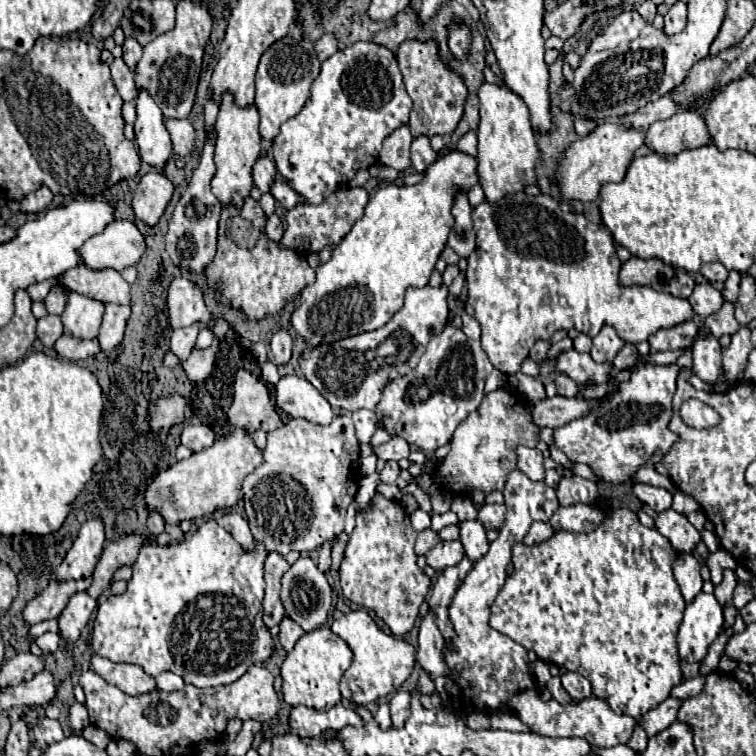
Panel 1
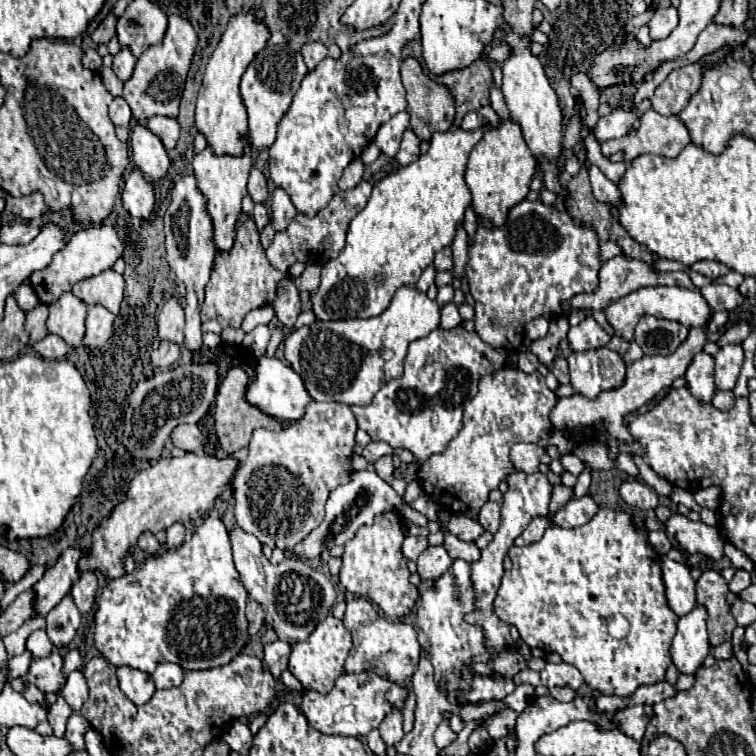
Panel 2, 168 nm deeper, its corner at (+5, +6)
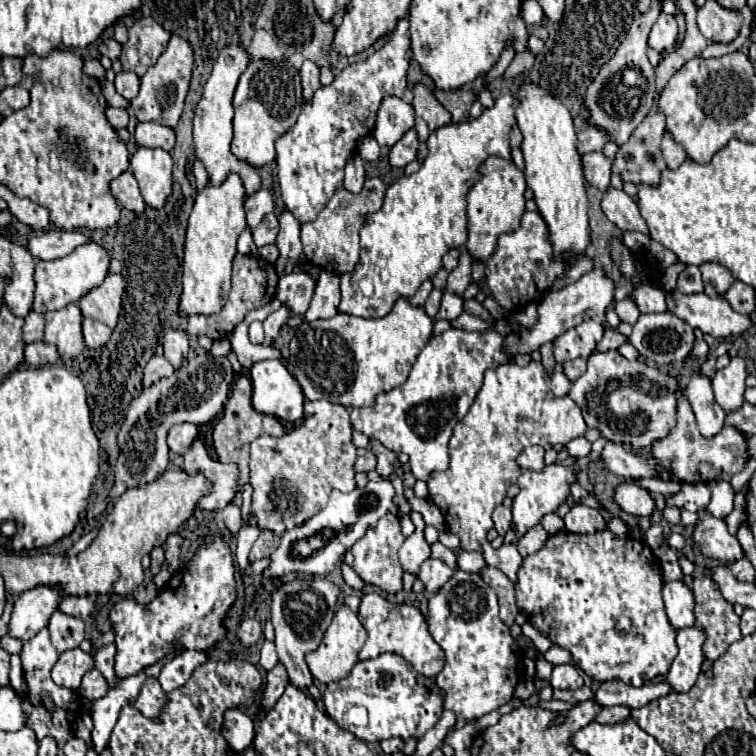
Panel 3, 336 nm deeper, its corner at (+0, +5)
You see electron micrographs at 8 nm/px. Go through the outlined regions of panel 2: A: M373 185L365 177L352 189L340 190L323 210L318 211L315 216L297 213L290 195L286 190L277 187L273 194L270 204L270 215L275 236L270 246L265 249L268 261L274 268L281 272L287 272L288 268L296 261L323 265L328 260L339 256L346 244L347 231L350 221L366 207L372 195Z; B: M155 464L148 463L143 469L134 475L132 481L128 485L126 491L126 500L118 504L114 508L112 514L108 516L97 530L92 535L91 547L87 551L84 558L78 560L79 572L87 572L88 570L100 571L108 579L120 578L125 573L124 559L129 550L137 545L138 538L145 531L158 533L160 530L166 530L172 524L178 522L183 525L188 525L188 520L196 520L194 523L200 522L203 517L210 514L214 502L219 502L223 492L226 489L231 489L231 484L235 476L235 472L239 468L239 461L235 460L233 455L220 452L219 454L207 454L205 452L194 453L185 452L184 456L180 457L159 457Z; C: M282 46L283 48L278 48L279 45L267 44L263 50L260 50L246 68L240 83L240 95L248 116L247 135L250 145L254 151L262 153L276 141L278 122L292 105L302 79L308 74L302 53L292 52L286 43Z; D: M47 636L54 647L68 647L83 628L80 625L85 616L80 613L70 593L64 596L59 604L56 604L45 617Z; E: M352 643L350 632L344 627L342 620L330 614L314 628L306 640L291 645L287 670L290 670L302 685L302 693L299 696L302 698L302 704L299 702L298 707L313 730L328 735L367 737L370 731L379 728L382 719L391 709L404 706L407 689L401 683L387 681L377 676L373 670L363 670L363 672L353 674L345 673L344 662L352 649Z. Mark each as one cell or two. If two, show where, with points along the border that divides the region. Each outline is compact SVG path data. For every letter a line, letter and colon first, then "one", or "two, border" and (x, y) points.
A: two, border (297, 213), (283, 229), (275, 231)
B: one
C: one
D: one
E: two, border (344, 673), (335, 680), (333, 686), (326, 693), (313, 690), (304, 690), (302, 692)

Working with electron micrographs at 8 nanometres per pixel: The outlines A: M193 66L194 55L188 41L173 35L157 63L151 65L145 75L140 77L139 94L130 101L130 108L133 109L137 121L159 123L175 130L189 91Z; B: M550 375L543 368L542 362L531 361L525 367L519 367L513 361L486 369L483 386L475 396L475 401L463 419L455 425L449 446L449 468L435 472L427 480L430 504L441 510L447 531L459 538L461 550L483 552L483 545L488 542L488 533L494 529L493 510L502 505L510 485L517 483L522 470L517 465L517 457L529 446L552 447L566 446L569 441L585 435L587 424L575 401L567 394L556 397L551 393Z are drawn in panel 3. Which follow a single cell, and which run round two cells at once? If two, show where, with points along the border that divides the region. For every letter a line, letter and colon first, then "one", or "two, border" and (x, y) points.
A: one
B: one

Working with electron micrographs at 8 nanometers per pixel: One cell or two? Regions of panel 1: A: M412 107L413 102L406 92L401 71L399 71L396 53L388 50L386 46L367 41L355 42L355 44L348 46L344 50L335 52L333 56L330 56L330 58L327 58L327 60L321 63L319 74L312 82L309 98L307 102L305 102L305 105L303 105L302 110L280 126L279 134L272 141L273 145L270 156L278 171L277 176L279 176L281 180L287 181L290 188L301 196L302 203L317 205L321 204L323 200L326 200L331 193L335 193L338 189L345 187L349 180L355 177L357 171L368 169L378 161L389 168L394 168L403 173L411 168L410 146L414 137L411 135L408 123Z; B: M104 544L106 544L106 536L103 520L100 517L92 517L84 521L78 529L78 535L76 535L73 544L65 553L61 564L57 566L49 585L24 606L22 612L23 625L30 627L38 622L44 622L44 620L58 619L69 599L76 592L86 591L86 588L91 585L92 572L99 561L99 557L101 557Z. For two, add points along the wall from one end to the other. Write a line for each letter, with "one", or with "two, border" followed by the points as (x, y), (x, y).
A: two, border (407, 124), (402, 123), (399, 125), (382, 142), (381, 148), (377, 153), (378, 160)
B: two, border (91, 577), (67, 581), (59, 581), (52, 578)

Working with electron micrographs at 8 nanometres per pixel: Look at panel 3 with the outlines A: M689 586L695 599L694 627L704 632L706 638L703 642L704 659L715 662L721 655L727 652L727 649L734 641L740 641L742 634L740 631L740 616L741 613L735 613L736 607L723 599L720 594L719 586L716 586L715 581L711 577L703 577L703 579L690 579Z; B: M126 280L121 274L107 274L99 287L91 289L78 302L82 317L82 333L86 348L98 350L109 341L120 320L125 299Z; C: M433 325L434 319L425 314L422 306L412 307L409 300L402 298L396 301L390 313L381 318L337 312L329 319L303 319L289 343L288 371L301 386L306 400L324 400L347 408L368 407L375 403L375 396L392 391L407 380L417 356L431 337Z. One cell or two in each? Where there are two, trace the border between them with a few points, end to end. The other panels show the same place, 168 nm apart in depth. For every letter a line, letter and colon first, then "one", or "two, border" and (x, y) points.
A: one
B: two, border (84, 318), (89, 317), (100, 320), (111, 330)
C: one

